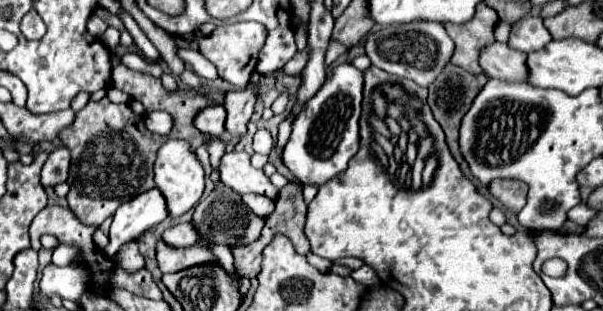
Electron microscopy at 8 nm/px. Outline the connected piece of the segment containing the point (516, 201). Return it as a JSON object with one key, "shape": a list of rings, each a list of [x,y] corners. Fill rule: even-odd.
{"shape":[[[495,179],[495,183],[489,185],[489,193],[495,199],[499,199],[505,205],[505,209],[517,215],[525,205],[527,185],[523,181],[513,181],[513,179]]]}

